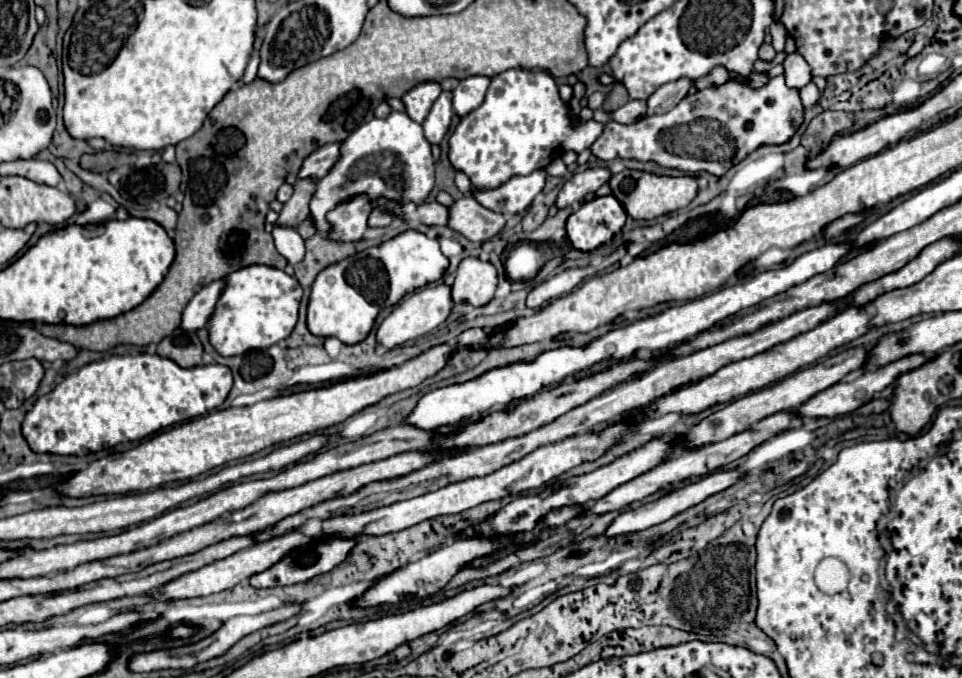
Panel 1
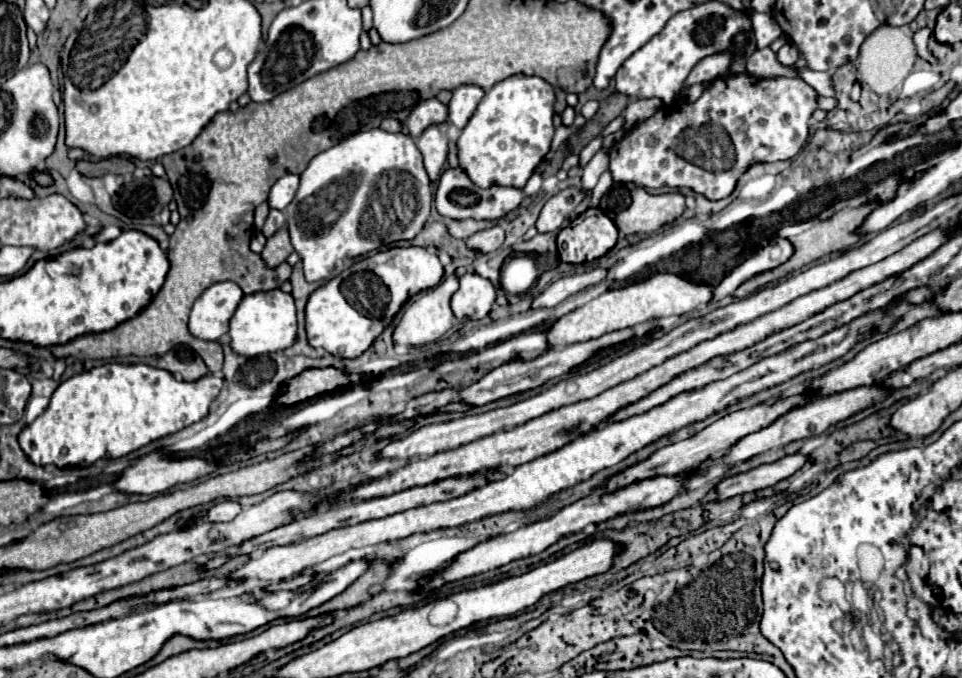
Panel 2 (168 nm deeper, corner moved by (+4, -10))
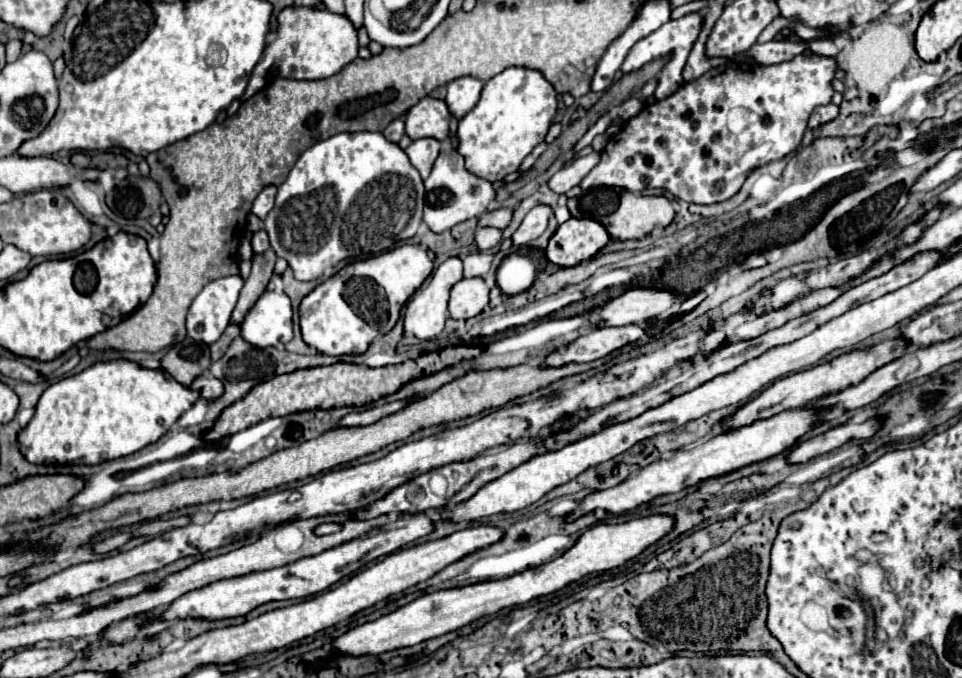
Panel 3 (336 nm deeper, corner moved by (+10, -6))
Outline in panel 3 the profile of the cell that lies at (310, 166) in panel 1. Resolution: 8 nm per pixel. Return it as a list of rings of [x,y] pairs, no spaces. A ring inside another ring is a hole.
[[[265,186],[263,190],[261,190],[261,194],[255,198],[255,202],[253,202],[253,214],[257,214],[261,220],[265,220],[265,216],[269,214],[269,210],[273,208],[273,204],[275,204],[275,196],[277,196],[277,186]]]

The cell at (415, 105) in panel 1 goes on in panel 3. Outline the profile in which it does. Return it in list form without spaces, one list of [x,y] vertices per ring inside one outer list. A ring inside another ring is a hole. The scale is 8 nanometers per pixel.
[[[423,98],[413,108],[409,108],[405,116],[405,134],[413,140],[417,138],[437,138],[445,140],[449,134],[449,110],[443,100]]]

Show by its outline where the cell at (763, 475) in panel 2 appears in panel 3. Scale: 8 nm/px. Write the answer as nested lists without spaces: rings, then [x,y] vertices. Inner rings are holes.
[[[869,418],[861,424],[853,424],[847,422],[843,426],[831,428],[829,432],[823,432],[819,436],[813,436],[797,446],[793,446],[787,454],[787,464],[801,464],[801,462],[809,462],[815,456],[827,454],[839,446],[843,446],[847,440],[851,438],[869,438],[879,430],[881,422],[877,418]]]

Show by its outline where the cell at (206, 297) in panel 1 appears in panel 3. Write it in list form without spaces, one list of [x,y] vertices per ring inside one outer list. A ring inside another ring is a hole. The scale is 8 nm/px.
[[[227,276],[209,282],[189,306],[187,334],[203,344],[213,344],[219,340],[231,320],[241,288],[241,276]]]

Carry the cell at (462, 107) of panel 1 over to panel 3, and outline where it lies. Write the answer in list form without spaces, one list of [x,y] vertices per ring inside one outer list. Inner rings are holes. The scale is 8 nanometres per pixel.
[[[471,76],[457,78],[447,84],[447,108],[455,118],[463,118],[479,100],[483,82]]]

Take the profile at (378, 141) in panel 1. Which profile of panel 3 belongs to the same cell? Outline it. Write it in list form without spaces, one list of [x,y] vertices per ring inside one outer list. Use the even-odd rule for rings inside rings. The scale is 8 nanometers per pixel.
[[[343,132],[307,148],[299,156],[287,180],[279,186],[275,206],[265,220],[265,230],[271,248],[289,262],[297,280],[317,280],[325,268],[341,260],[367,258],[399,240],[415,236],[421,224],[423,198],[423,180],[399,144],[387,140],[381,132]]]

